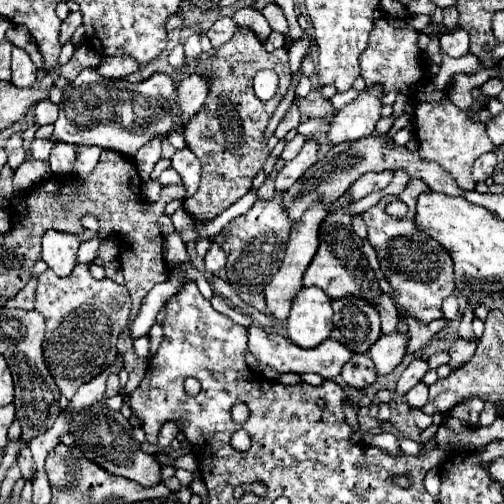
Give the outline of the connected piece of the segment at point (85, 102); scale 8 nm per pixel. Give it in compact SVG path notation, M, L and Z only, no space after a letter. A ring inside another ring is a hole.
M84 68L72 86L62 94L60 116L54 124L52 137L34 138L30 144L30 154L36 160L49 160L52 138L60 138L68 144L100 146L104 150L116 150L124 156L134 156L154 136L166 138L176 128L176 112L180 112L180 108L176 108L176 82L168 74L156 72L142 82L106 78L100 78L98 82L98 72L94 68ZM88 80L96 82L88 84ZM124 106L128 106L130 112L126 112Z

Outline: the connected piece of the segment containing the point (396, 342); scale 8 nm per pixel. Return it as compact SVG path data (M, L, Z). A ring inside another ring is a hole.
M392 332L386 336L380 336L378 342L370 348L370 358L376 364L378 374L390 374L406 356L406 346L408 346L408 334L402 332Z

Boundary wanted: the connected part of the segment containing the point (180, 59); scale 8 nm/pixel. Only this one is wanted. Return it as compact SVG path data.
M178 44L173 51L170 53L170 57L168 57L169 64L175 70L181 70L184 66L185 62L185 54L184 54L184 46L183 44Z

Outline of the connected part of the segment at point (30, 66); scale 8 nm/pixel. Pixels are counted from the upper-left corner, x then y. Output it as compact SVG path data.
M12 48L12 84L16 88L30 88L36 84L36 66L28 52L22 48Z

